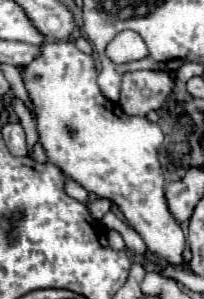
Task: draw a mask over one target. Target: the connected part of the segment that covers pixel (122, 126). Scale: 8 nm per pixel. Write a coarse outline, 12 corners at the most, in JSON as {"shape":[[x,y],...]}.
{"shape":[[43,44],[21,68],[49,162],[183,262],[161,128],[97,86],[93,56]]}

